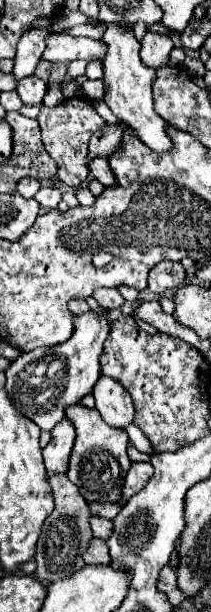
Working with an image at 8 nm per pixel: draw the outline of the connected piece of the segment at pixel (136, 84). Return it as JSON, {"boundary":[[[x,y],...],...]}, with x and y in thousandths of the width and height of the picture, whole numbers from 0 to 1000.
{"boundary":[[[512,39],[483,65],[512,72],[512,85],[493,95],[493,134],[502,134],[493,167],[559,190],[559,196],[626,209],[645,225],[664,225],[701,242],[720,242],[730,248],[796,248],[815,242],[796,199],[730,180],[720,137],[739,118],[682,108],[664,95],[664,69],[635,62],[616,49],[588,49],[588,42],[569,39]]]}

